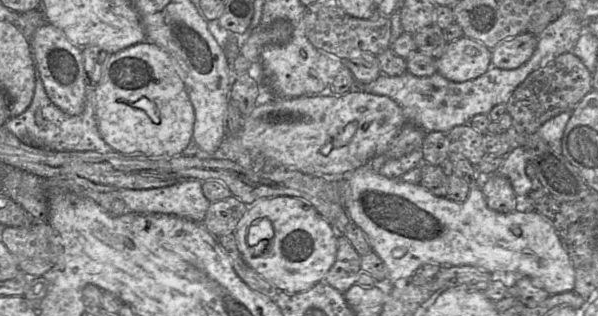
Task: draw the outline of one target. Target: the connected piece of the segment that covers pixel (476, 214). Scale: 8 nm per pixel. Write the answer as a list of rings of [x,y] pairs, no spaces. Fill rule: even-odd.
[[[372,164],[359,167],[345,176],[348,197],[344,208],[350,218],[366,235],[368,242],[388,270],[386,289],[399,280],[409,280],[418,267],[426,263],[442,266],[473,266],[492,274],[492,280],[506,274],[529,276],[542,284],[550,294],[574,290],[575,270],[555,227],[545,216],[534,210],[500,213],[487,206],[480,187],[470,188],[464,202],[435,196],[420,184],[391,179],[372,168]]]

